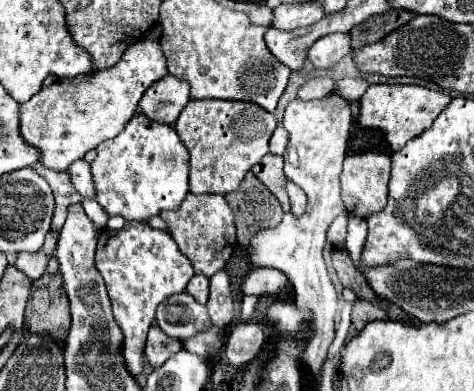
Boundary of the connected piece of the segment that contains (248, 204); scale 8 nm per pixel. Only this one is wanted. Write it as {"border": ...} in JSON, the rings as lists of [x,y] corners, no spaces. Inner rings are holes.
{"border":[[[247,173],[241,187],[225,195],[225,199],[235,213],[237,243],[245,249],[249,249],[253,235],[277,227],[283,219],[277,197],[253,173]]]}

